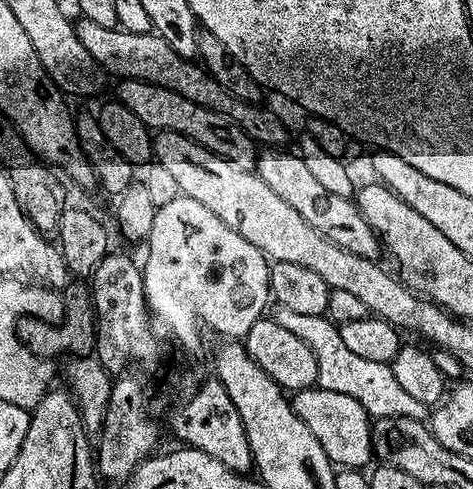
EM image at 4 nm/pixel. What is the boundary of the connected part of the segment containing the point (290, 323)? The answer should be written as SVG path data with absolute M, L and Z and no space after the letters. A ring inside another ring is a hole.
M276 306L273 320L280 323L281 327L298 335L314 351L318 367L318 388L338 391L350 398L357 399L365 407L368 416L372 418L417 418L424 420L429 413L428 406L423 405L398 384L390 364L370 362L369 359L359 358L353 351L346 349L342 342L339 328L325 315L302 315L289 308Z

